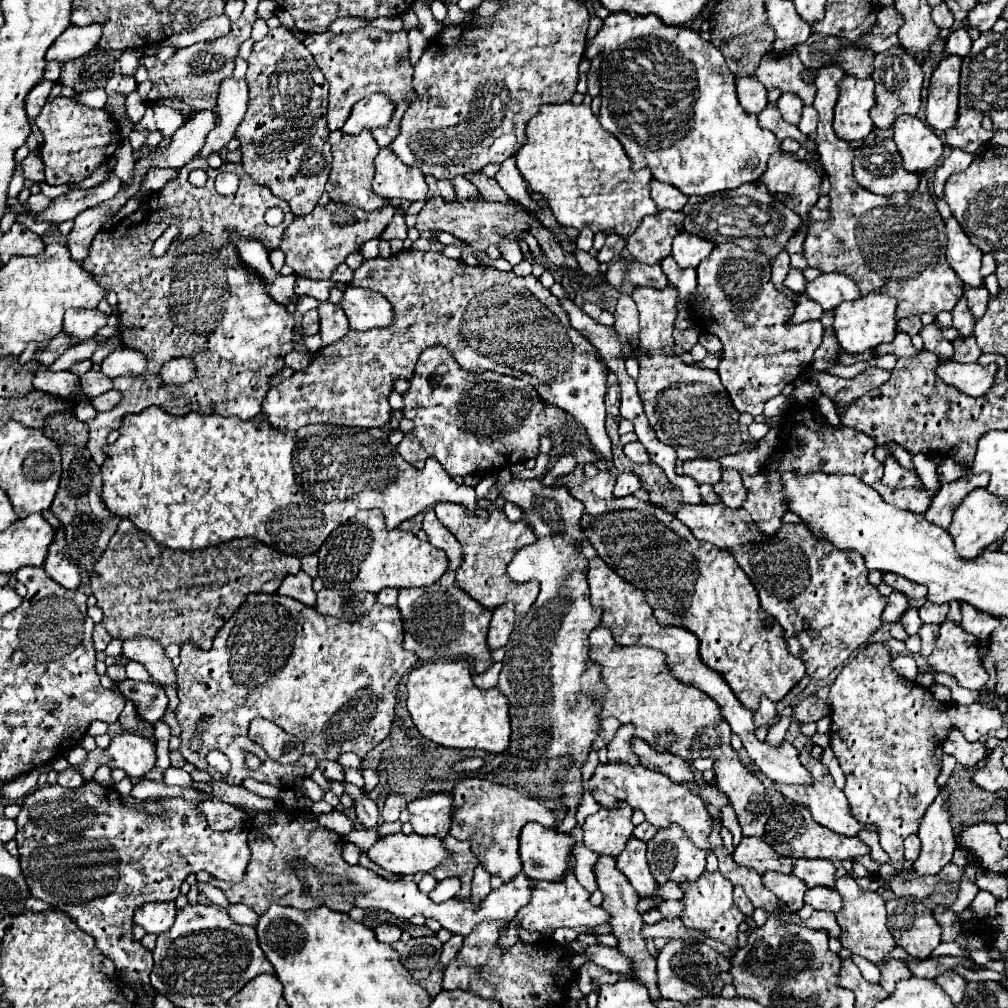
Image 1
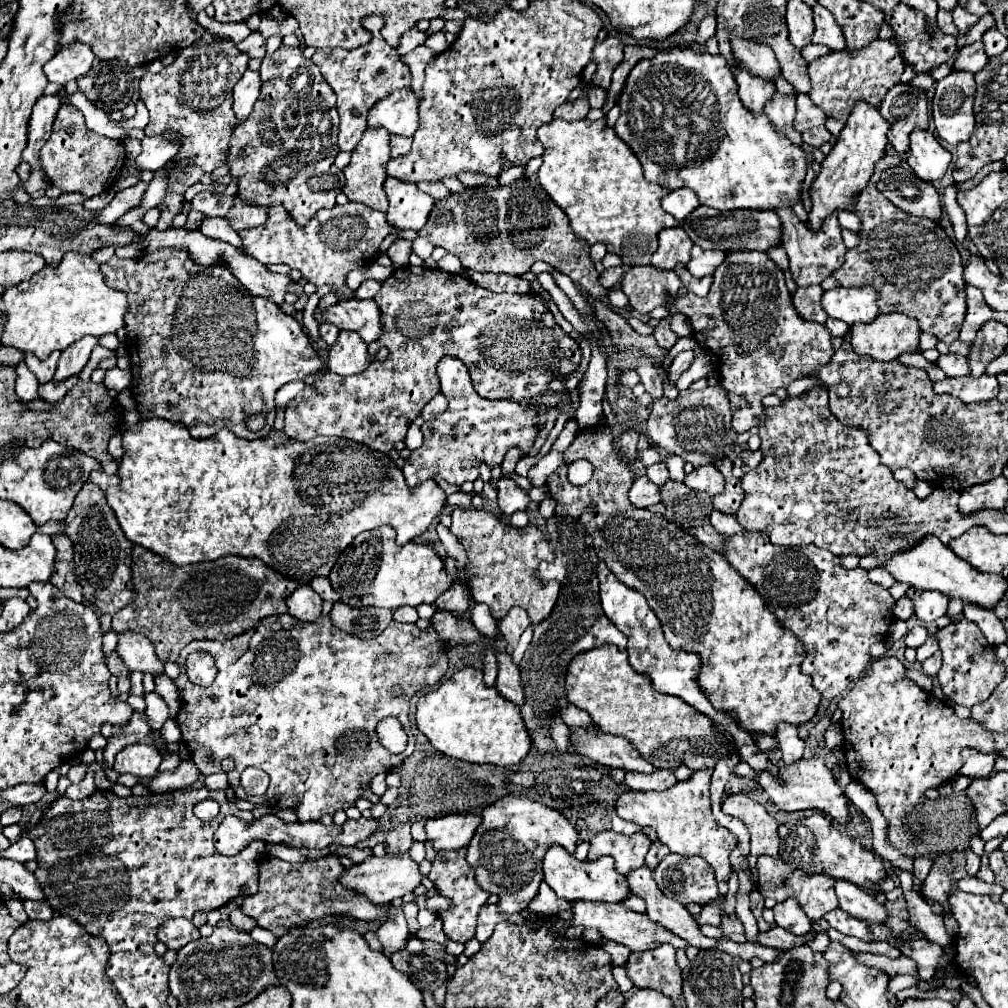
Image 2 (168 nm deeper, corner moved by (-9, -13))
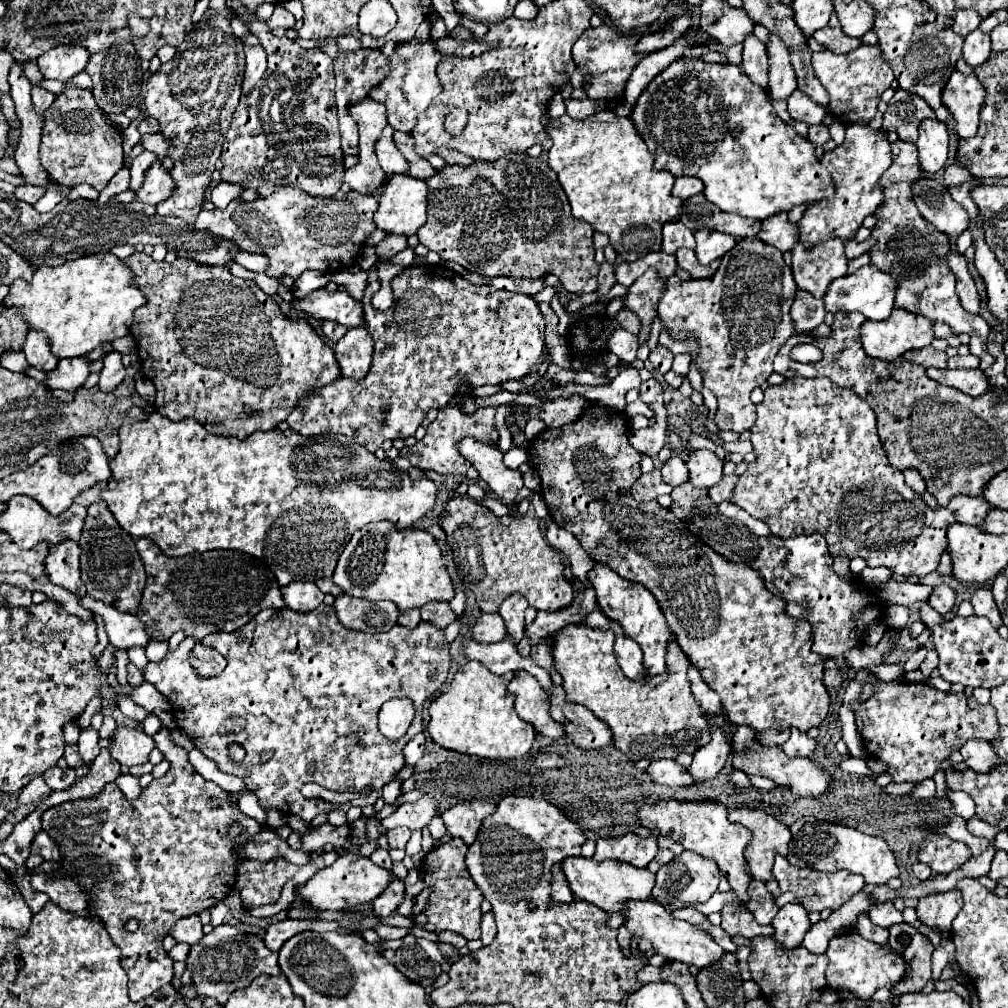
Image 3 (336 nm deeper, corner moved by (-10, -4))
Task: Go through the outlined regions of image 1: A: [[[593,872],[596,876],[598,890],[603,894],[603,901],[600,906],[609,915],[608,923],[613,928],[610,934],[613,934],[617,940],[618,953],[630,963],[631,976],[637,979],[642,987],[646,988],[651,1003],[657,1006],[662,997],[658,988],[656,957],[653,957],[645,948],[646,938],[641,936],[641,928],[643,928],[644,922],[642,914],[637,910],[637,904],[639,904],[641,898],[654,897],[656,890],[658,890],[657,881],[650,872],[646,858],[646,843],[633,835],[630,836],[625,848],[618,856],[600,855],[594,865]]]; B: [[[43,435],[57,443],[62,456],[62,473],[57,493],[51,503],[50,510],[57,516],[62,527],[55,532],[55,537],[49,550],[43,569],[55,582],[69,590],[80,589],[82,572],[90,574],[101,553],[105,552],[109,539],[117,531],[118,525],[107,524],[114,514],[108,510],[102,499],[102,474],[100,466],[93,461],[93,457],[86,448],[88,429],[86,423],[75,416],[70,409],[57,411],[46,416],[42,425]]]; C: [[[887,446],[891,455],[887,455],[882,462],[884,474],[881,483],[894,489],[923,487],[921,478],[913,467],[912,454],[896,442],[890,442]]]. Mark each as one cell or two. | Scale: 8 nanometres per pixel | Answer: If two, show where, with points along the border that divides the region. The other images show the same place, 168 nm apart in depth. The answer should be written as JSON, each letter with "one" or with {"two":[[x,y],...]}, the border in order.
{"A":{"two":[[616,857],[616,867],[641,897]]},"B":{"two":[[62,526],[68,552],[80,569]]},"C":{"two":[[891,455],[907,468],[912,467]]}}

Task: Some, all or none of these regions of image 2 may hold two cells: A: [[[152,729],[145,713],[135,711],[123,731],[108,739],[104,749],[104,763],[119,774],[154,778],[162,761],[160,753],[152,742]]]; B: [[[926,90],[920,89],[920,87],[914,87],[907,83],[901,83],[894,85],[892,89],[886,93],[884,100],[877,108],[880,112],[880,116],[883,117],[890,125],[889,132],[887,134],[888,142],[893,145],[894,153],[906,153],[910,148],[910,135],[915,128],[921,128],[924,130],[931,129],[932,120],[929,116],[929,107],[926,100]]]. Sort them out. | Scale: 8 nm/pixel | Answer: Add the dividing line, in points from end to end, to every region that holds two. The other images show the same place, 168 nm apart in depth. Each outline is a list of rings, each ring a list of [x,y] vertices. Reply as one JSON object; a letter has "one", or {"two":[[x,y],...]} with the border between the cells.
{"A":{"two":[[147,741],[127,744],[115,756],[113,766]]},"B":"one"}

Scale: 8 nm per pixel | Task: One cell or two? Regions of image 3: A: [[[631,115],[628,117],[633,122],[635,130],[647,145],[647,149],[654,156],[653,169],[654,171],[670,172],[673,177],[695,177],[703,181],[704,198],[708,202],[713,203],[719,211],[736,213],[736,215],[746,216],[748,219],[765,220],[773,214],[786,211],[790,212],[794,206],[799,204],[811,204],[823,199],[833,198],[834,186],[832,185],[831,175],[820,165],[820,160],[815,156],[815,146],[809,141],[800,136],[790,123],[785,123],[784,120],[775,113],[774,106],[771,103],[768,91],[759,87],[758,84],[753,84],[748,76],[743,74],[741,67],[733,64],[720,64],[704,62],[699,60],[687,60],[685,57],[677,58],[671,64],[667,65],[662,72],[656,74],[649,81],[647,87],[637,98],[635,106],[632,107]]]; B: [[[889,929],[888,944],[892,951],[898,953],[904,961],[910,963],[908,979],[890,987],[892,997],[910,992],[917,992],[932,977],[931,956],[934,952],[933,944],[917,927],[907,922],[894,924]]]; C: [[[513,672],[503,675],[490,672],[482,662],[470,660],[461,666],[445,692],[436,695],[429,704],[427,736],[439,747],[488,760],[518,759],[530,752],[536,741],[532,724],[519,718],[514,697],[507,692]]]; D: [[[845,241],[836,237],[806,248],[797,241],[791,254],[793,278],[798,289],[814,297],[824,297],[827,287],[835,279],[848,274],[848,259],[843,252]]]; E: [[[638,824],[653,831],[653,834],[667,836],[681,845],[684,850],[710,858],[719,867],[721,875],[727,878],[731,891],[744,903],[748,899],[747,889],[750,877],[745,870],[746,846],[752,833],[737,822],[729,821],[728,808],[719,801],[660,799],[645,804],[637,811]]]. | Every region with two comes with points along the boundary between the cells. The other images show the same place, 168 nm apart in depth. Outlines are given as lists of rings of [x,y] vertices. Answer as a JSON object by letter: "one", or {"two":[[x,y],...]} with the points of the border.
{"A":"one","B":"one","C":"one","D":"one","E":"one"}

